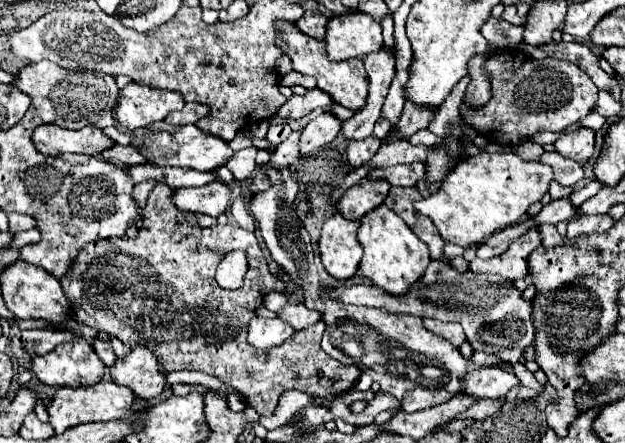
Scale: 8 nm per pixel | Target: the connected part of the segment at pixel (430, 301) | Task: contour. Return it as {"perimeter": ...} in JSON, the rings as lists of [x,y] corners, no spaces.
{"perimeter":[[[430,261],[424,277],[412,285],[410,293],[404,297],[388,297],[388,293],[380,293],[380,289],[372,289],[372,285],[350,285],[340,289],[326,287],[324,293],[344,303],[380,307],[390,313],[410,313],[446,323],[460,323],[466,333],[466,341],[474,351],[494,353],[506,363],[516,363],[522,351],[534,341],[532,303],[522,299],[522,293],[514,287],[512,279],[504,279],[494,273],[460,273],[440,261]]]}

